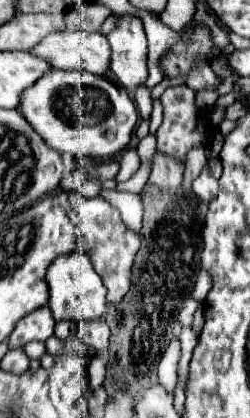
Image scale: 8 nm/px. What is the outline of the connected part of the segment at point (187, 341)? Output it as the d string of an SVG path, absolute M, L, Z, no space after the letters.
M181 331L181 361L179 361L179 377L183 379L183 383L187 381L187 369L189 369L189 359L191 359L191 353L197 345L197 335L191 333L191 331Z

